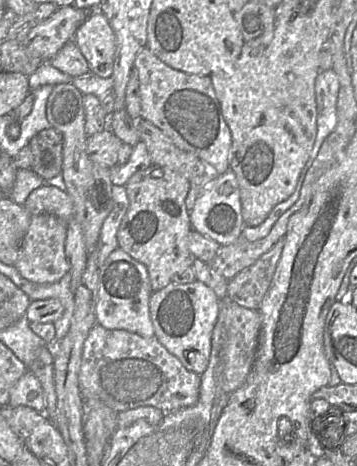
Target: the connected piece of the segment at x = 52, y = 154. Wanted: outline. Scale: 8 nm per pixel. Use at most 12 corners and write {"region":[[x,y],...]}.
{"region":[[53,127],[29,142],[30,169],[45,182],[62,174],[63,136]]}

